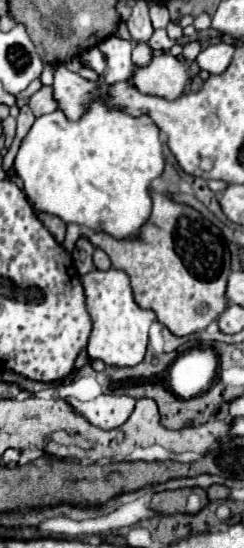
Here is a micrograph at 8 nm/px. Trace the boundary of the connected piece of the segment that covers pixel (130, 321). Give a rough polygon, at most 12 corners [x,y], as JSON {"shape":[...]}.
{"shape":[[126,272],[84,274],[90,360],[136,366],[156,320]]}

